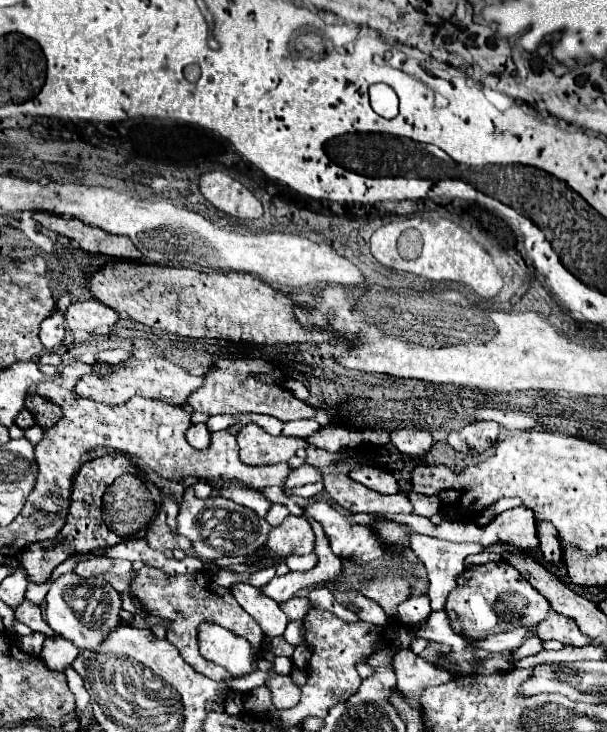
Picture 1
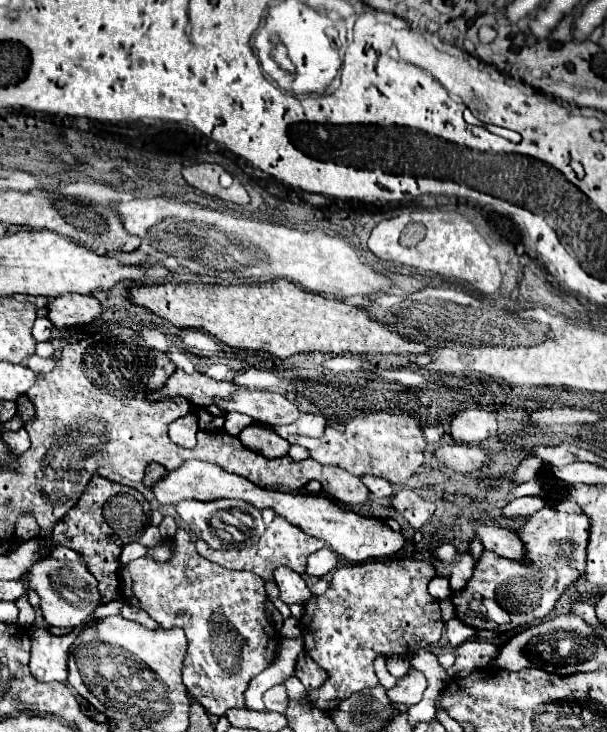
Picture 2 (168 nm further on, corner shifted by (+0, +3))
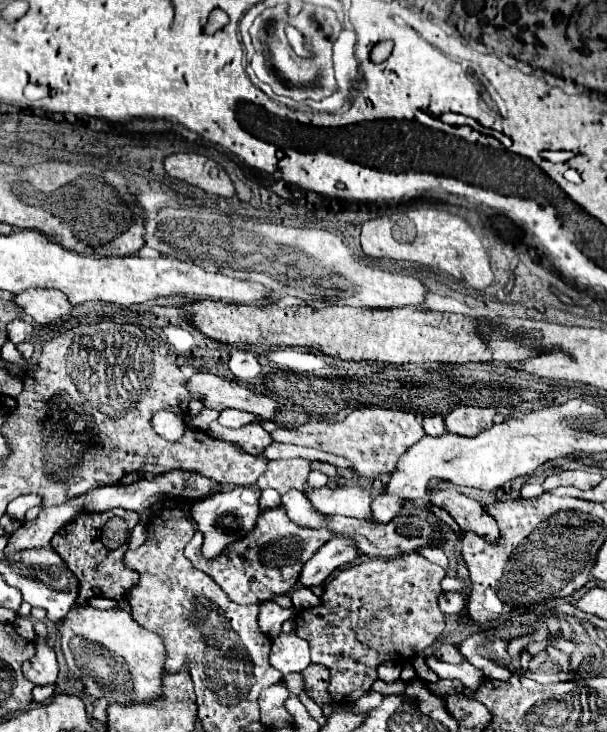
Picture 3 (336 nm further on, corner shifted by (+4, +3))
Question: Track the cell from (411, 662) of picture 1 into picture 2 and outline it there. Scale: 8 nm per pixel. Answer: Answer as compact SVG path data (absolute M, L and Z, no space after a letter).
M411 668L409 674L401 678L393 690L387 692L387 696L391 702L407 702L411 706L421 700L425 688L427 688L427 678L419 670Z

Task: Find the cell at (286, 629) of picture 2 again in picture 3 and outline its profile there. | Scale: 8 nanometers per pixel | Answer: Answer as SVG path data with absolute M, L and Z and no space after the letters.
M279 634L273 640L269 662L281 674L301 672L303 668L307 668L311 664L309 644L305 640L301 640L297 634Z

